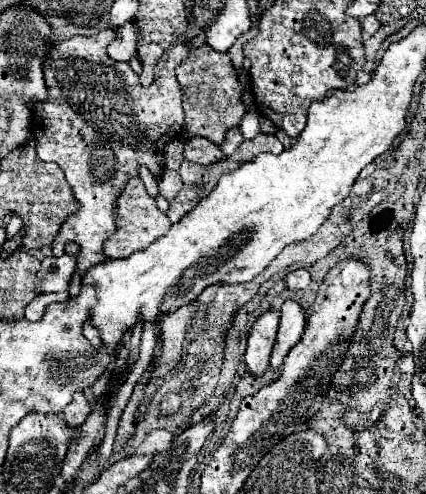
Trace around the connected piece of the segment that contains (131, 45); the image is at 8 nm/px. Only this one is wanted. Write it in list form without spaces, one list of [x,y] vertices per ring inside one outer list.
[[[127,22],[117,30],[117,38],[107,46],[107,56],[117,62],[129,62],[137,52],[135,52],[135,40],[137,40],[137,28],[133,22]]]

